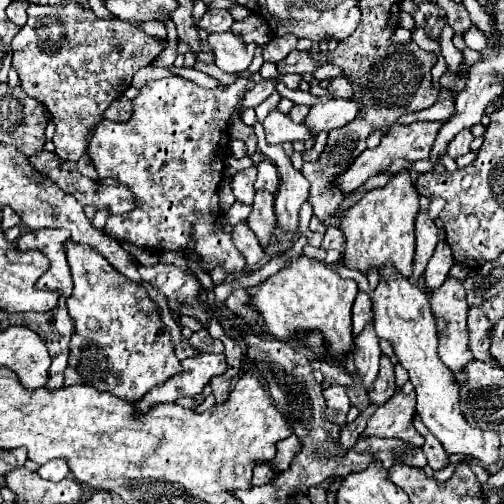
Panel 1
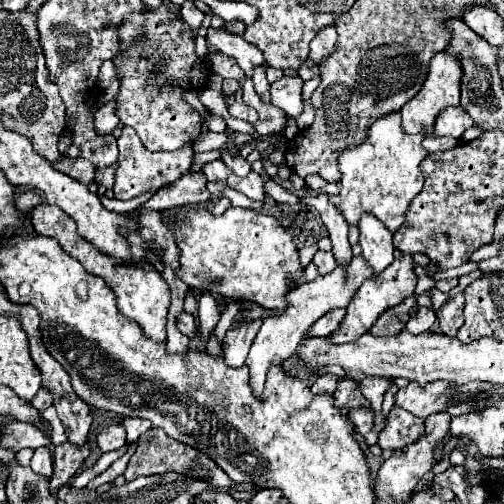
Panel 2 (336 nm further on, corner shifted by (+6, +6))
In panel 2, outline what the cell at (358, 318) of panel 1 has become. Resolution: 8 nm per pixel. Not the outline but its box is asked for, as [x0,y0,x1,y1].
[306,308,346,338]

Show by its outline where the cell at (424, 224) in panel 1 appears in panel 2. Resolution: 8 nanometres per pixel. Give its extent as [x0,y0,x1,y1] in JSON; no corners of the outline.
[328,256,416,344]

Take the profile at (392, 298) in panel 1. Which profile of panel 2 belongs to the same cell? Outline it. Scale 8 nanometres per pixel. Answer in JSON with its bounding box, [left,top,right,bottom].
[358,214,394,274]

